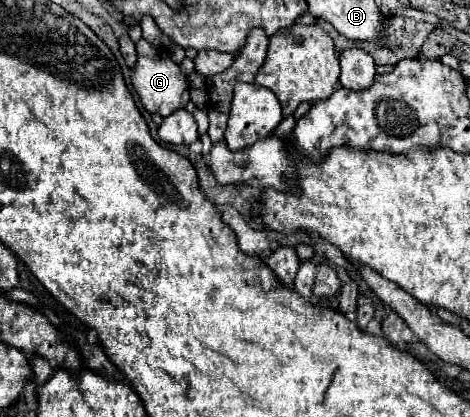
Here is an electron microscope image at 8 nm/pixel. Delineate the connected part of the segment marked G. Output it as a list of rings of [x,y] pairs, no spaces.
[[[146,40],[136,42],[136,52],[138,52],[138,62],[132,72],[132,86],[136,88],[142,106],[150,114],[160,114],[160,116],[168,116],[174,110],[184,108],[190,102],[190,96],[188,96],[190,86],[186,82],[186,76],[180,72],[180,66],[176,62],[172,62],[172,58],[168,56],[166,50],[154,48]]]

